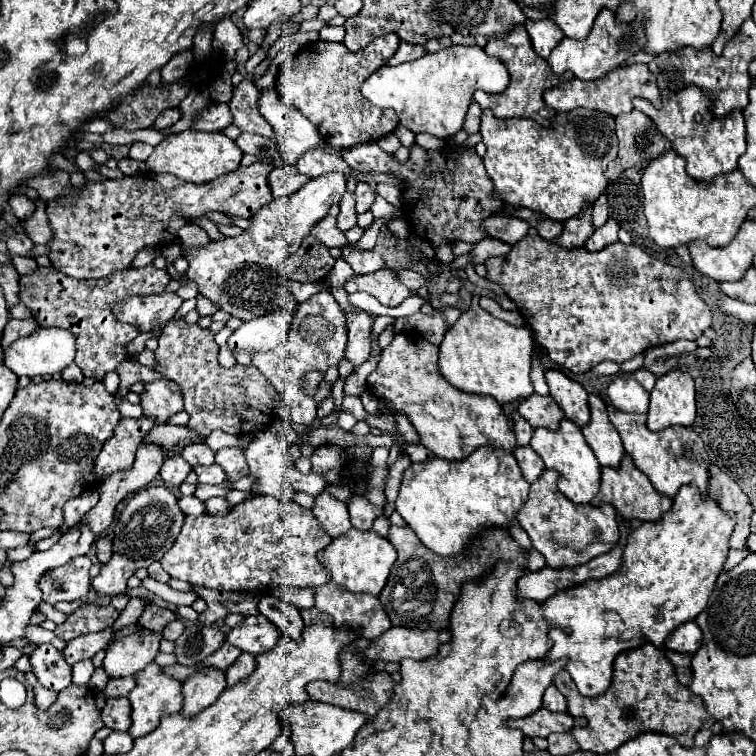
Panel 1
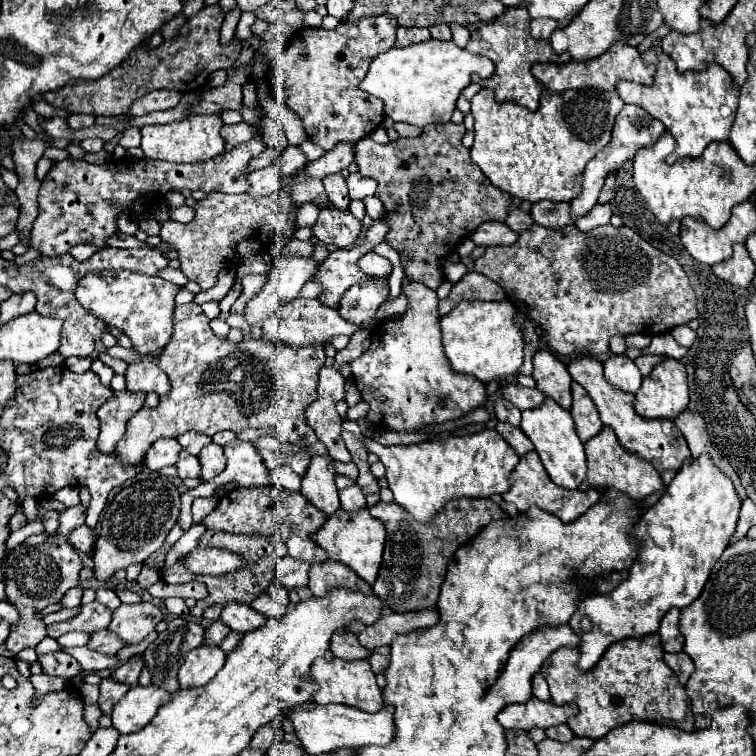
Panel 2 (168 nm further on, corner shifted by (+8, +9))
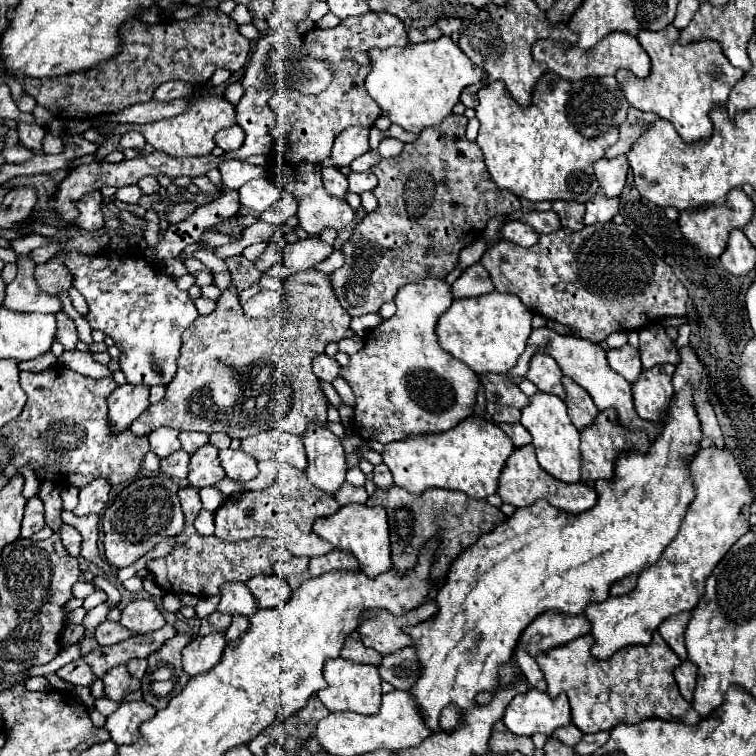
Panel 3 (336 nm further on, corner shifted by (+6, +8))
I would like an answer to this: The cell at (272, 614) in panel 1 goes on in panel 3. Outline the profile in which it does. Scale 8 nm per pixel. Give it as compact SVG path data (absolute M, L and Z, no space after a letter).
M277 575L253 577L245 585L257 599L259 609L275 609L275 607L285 605L291 599L291 589L287 581Z

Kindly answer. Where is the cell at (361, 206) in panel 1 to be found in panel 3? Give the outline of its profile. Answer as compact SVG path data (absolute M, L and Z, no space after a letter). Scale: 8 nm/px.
M365 171L365 173L349 173L349 191L351 193L361 195L365 191L371 191L375 185L377 185L377 177L371 171Z

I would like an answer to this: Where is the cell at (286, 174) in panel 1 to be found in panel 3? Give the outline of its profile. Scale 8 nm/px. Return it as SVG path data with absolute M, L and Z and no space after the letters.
M253 179L239 189L239 199L245 207L253 209L253 215L261 215L279 199L281 189L271 179Z

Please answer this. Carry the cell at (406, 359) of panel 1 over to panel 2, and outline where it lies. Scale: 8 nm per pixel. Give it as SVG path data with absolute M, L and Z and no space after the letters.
M411 282L403 288L403 294L409 298L407 312L395 320L377 324L371 332L371 346L351 362L355 386L369 404L365 420L395 432L443 424L485 402L485 384L469 374L453 372L443 354L437 310L439 298L435 290Z

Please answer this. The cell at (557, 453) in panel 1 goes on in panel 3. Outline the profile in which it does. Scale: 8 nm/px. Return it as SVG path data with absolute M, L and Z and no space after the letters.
M535 393L531 397L531 403L521 409L521 425L531 433L533 445L537 451L539 465L553 475L557 481L563 483L577 483L581 475L581 449L579 449L579 431L571 423L567 415L567 405L555 397L545 393Z

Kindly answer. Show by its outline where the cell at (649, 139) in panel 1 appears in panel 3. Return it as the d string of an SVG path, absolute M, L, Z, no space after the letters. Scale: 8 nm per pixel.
M629 107L629 113L627 113L625 123L619 127L619 141L605 151L605 157L607 157L607 159L613 159L613 157L619 157L619 155L627 155L627 153L631 151L633 143L635 143L655 121L657 121L657 115L655 115L655 113L645 113L645 111L639 111L639 109L635 109L635 107Z

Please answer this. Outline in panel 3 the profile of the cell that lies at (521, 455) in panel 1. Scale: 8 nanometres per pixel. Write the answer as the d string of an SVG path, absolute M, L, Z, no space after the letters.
M501 423L499 427L509 435L509 439L513 441L515 447L523 447L523 445L531 443L531 435L529 435L529 431L523 429L521 423Z

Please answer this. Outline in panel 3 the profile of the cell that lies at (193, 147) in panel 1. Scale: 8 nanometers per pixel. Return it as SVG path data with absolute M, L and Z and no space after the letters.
M205 95L201 99L197 99L197 105L193 105L197 109L189 109L189 113L177 115L173 119L165 119L165 121L153 121L153 123L145 123L145 125L128 125L123 124L116 127L106 125L99 131L107 138L115 135L122 135L129 130L134 129L139 133L143 133L143 137L147 139L149 145L153 145L153 149L163 151L171 157L201 157L201 155L209 155L215 149L215 133L223 127L231 127L235 123L235 107L231 103L227 103L223 97L219 95Z

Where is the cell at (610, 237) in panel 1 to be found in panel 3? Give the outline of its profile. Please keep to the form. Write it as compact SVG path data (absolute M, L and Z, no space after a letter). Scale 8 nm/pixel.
M595 193L595 197L591 197L587 203L585 203L587 211L585 211L585 219L583 223L585 225L593 225L593 223L607 223L611 221L617 211L619 211L619 199L609 199L605 197L605 193Z

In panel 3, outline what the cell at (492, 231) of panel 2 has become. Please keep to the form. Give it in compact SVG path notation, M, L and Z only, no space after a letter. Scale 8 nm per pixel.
M515 219L505 221L499 233L501 233L503 239L507 239L507 241L511 241L515 245L521 245L521 247L531 247L539 239L539 235L533 229L529 229L525 223L515 221Z

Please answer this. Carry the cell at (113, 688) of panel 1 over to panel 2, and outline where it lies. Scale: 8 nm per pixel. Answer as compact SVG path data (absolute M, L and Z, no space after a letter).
M135 656L135 658L129 658L129 662L125 662L123 666L119 666L111 678L127 684L127 686L135 686L137 684L137 678L141 674L141 668L143 668L143 658Z

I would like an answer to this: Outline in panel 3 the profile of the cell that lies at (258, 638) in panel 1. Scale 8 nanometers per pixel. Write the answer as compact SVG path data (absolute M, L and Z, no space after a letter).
M229 583L221 589L219 611L233 617L235 615L251 617L257 611L257 601L253 601L253 595L245 587L245 583Z

